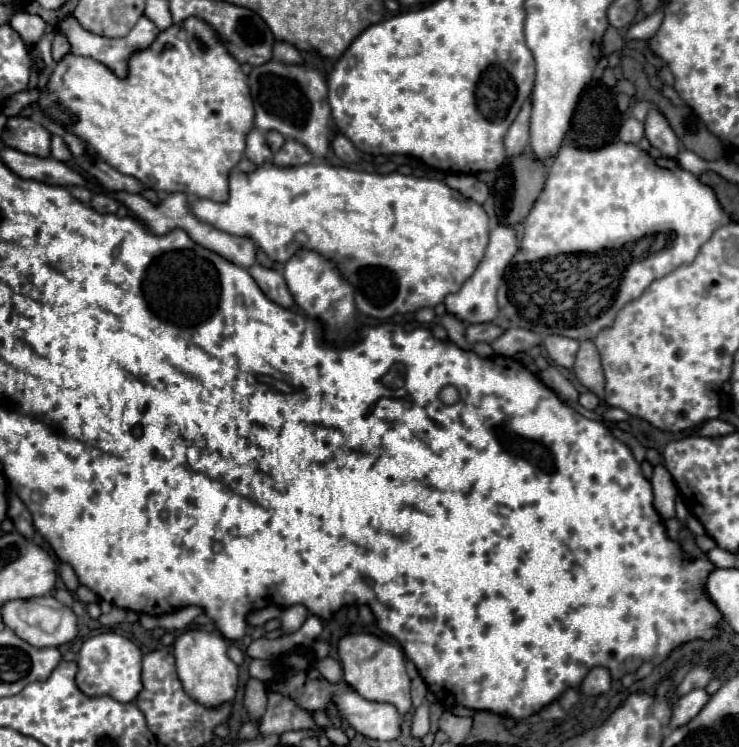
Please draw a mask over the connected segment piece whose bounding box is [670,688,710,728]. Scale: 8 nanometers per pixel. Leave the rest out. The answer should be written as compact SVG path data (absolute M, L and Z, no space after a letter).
M702 688L698 690L692 690L688 692L686 696L680 696L676 702L674 702L674 716L672 716L672 722L670 722L670 728L676 728L676 726L682 726L684 722L692 720L702 708L704 704L708 702L710 694Z

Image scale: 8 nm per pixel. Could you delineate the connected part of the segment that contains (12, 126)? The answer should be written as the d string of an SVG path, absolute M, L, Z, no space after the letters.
M28 116L8 118L2 132L6 146L36 156L50 156L50 138L52 134L40 122Z

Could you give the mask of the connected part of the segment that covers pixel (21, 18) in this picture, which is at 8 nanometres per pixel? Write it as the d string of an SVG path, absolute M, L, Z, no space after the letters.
M16 12L10 18L10 26L22 36L22 40L28 46L36 46L44 28L46 28L46 24L40 16L34 16L34 14L28 14L28 12Z

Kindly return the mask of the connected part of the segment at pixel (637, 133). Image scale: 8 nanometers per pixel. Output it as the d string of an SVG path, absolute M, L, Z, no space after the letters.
M628 118L622 126L620 126L620 132L618 132L618 138L622 142L632 142L632 144L638 144L644 136L644 124L638 122L636 118Z

